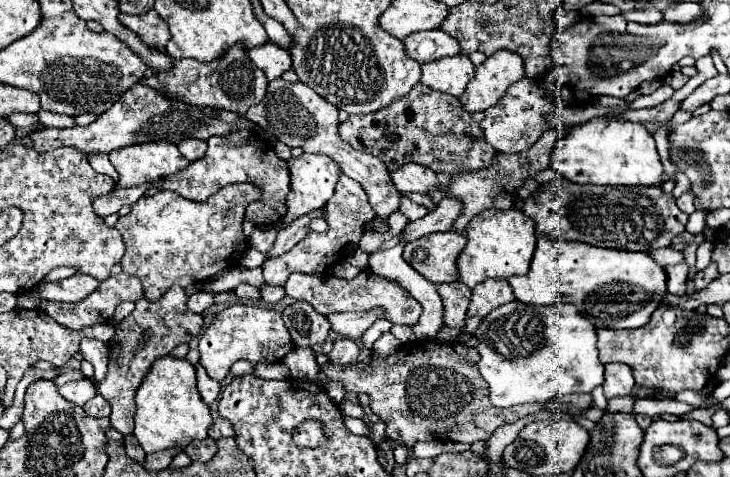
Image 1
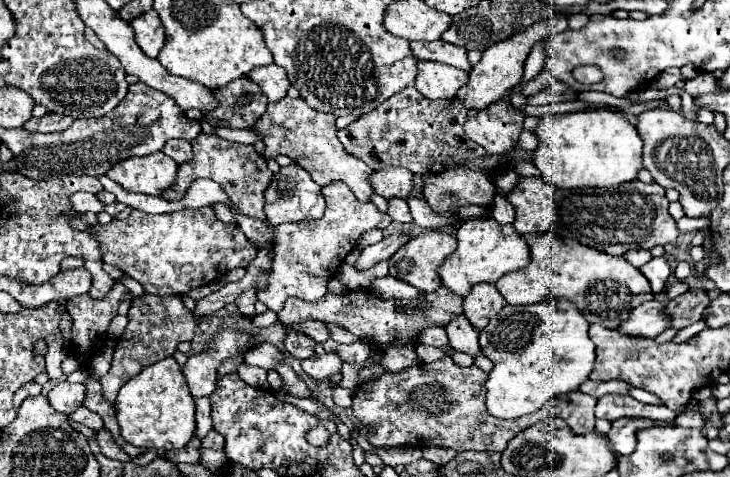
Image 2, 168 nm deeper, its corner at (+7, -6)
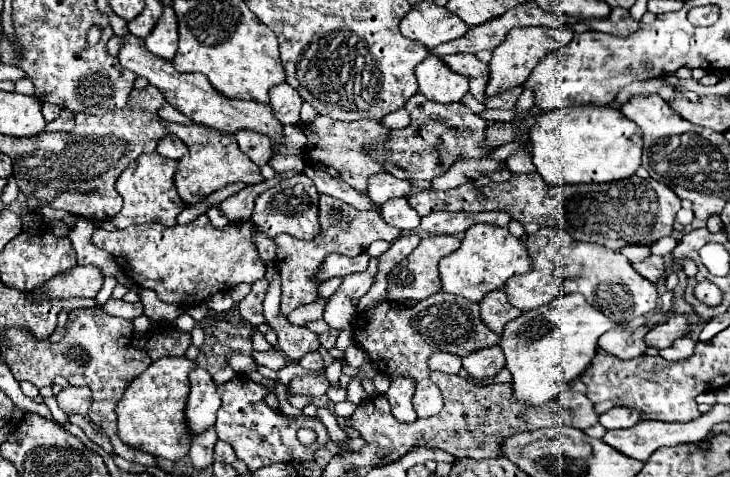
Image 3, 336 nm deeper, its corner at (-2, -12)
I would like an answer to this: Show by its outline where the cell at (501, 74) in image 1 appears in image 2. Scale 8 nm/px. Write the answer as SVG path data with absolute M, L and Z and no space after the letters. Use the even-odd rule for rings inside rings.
M556 14L544 22L538 22L536 26L530 26L528 30L508 38L508 42L498 42L490 48L486 48L482 52L480 62L472 68L468 82L456 92L456 98L472 110L484 110L488 104L498 102L500 98L504 98L508 94L508 90L512 90L516 84L522 82L522 74L524 74L524 60L532 48L534 42L538 42L542 36L552 36L556 32L564 32L568 28L568 16L566 14Z

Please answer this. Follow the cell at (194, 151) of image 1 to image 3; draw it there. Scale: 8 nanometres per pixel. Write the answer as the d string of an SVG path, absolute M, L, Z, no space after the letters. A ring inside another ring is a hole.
M169 134L169 136L161 138L161 140L159 140L159 144L157 144L157 154L165 156L165 158L179 160L181 156L185 156L185 152L187 152L185 144L183 144L177 136L173 136L173 134Z

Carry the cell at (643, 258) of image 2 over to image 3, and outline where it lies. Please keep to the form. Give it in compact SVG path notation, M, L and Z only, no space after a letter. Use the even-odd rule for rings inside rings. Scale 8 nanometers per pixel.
M631 244L631 246L627 246L627 248L623 248L621 250L631 262L641 262L641 260L645 260L651 252L649 252L649 246L637 246L637 244Z

